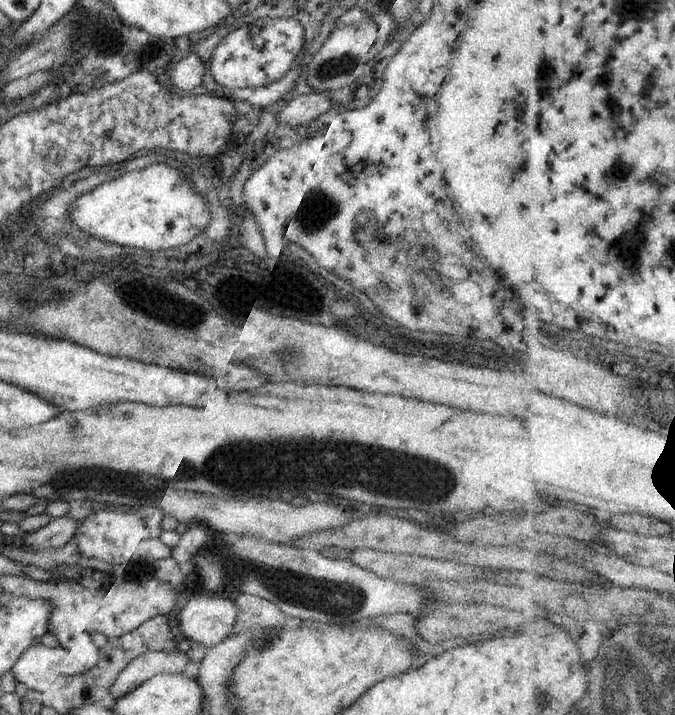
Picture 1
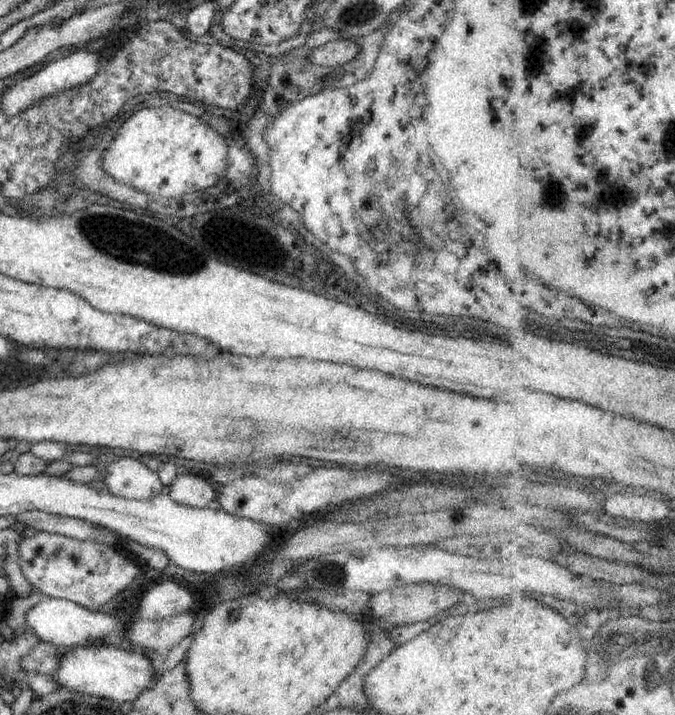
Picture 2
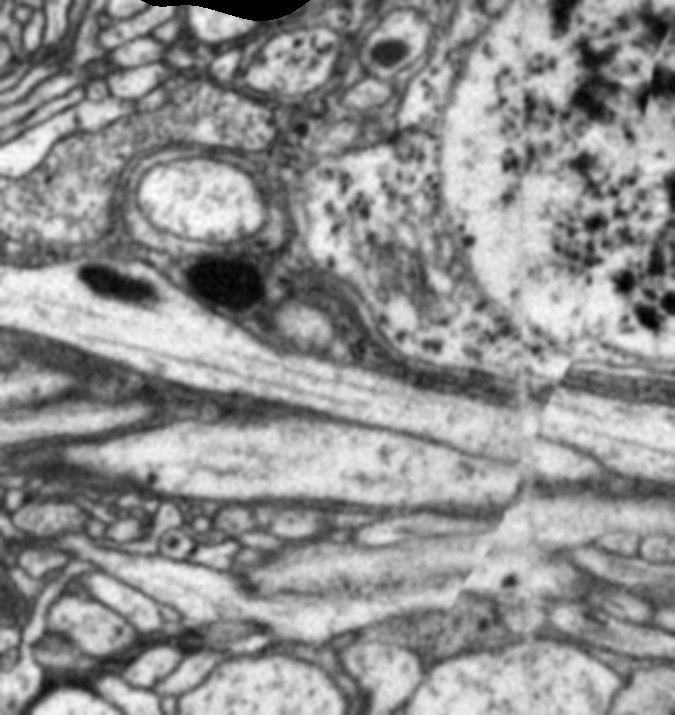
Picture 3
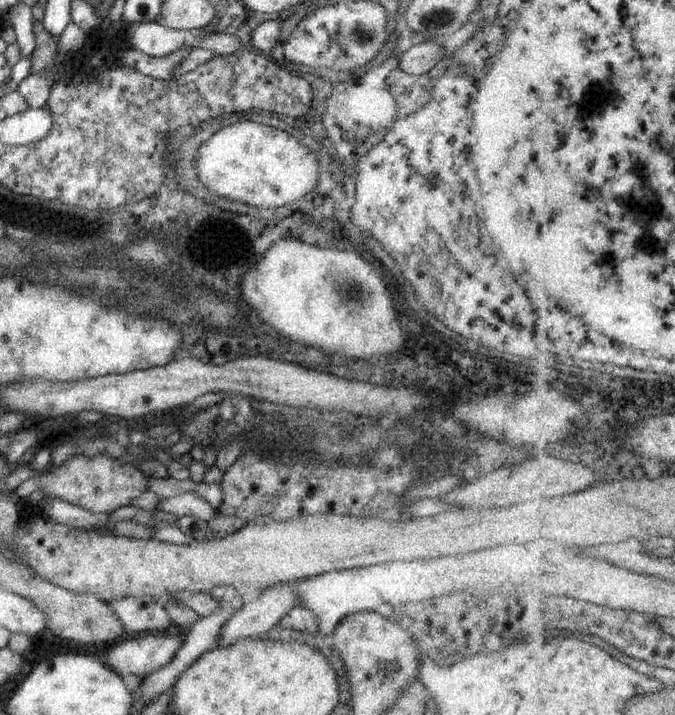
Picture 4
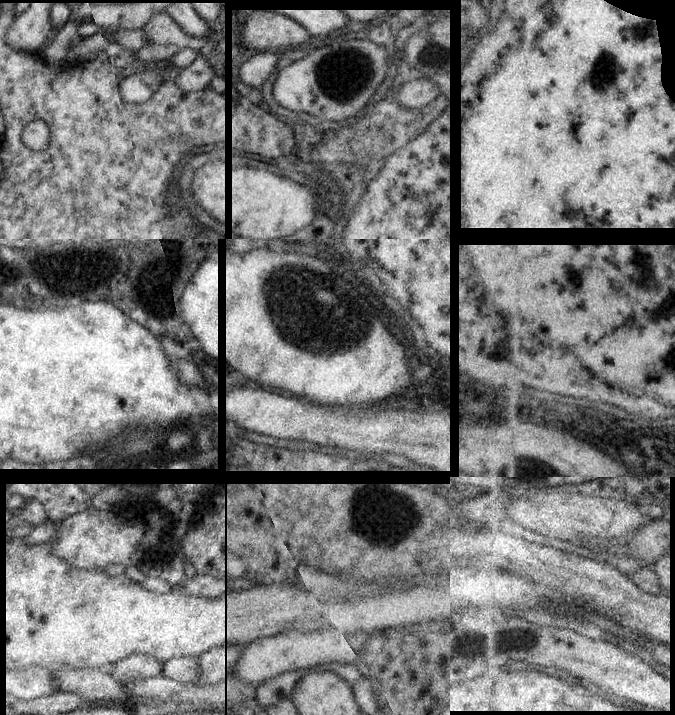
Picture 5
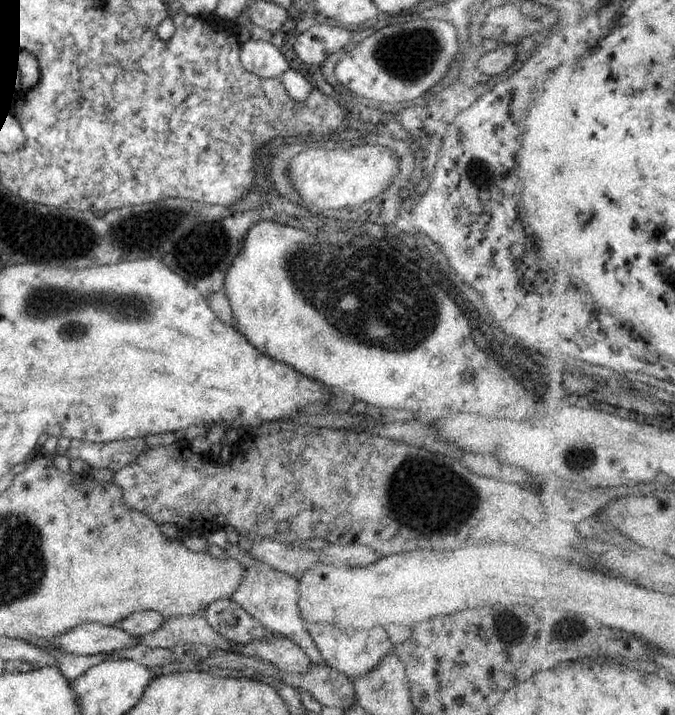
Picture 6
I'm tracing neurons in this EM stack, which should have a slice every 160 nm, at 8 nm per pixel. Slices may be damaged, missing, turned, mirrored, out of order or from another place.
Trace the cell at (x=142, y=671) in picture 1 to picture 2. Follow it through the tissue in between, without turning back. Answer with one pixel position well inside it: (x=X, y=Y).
(x=162, y=635)

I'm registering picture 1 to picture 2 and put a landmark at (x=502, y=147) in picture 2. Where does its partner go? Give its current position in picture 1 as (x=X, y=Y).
(x=516, y=176)

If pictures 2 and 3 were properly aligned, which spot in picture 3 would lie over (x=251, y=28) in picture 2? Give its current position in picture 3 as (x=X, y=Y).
(x=256, y=78)

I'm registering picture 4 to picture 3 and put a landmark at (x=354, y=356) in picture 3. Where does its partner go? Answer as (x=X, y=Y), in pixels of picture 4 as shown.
(x=375, y=325)

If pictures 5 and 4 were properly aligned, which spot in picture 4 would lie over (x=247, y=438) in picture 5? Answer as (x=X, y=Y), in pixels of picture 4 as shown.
(x=285, y=419)

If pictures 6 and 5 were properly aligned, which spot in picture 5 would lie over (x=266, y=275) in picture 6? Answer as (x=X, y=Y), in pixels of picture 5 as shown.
(x=206, y=288)

